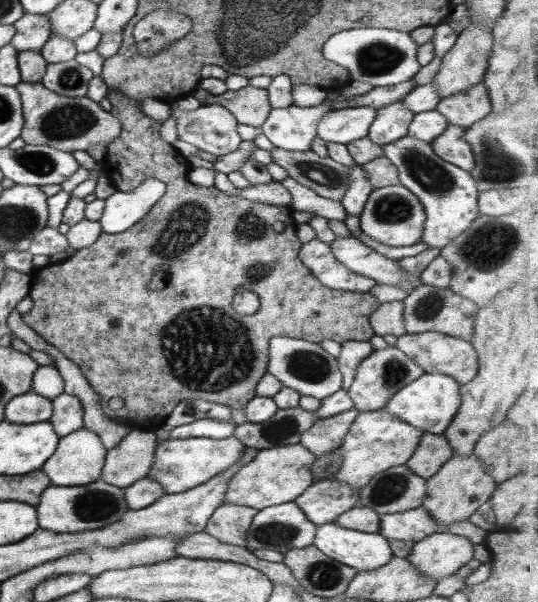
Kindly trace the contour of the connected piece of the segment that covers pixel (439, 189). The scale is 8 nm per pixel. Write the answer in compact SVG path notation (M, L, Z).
M409 135L384 145L383 156L397 168L399 184L414 193L423 204L426 213L421 240L429 249L441 251L455 237L459 237L471 222L480 215L476 183L470 172L443 161L426 141L416 140Z

